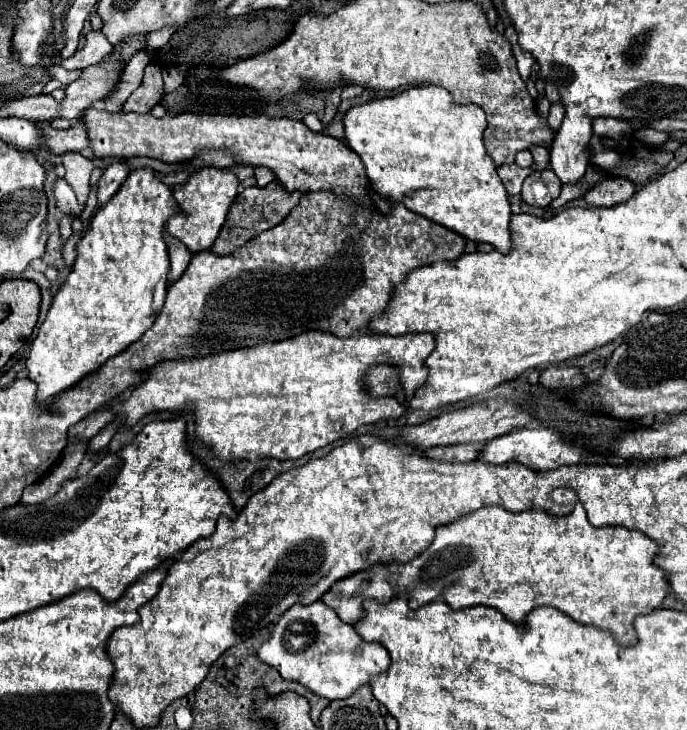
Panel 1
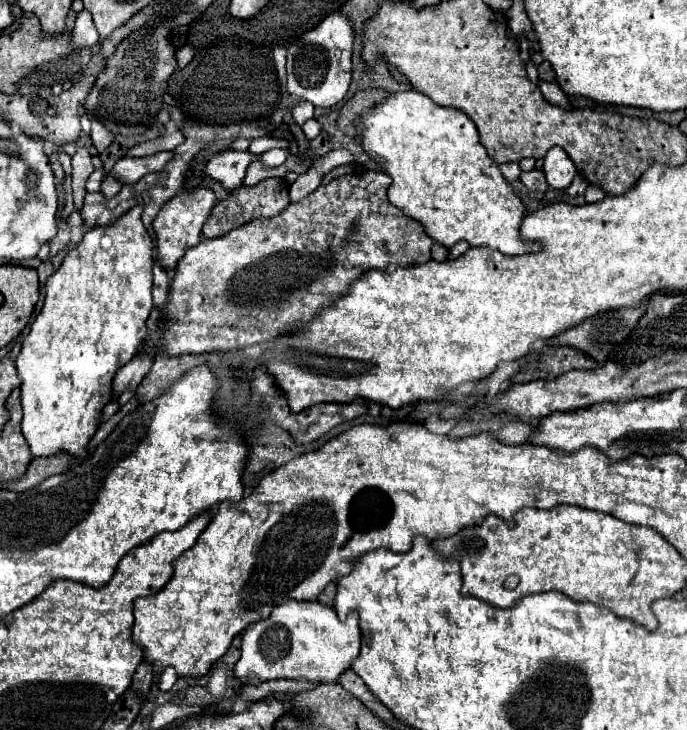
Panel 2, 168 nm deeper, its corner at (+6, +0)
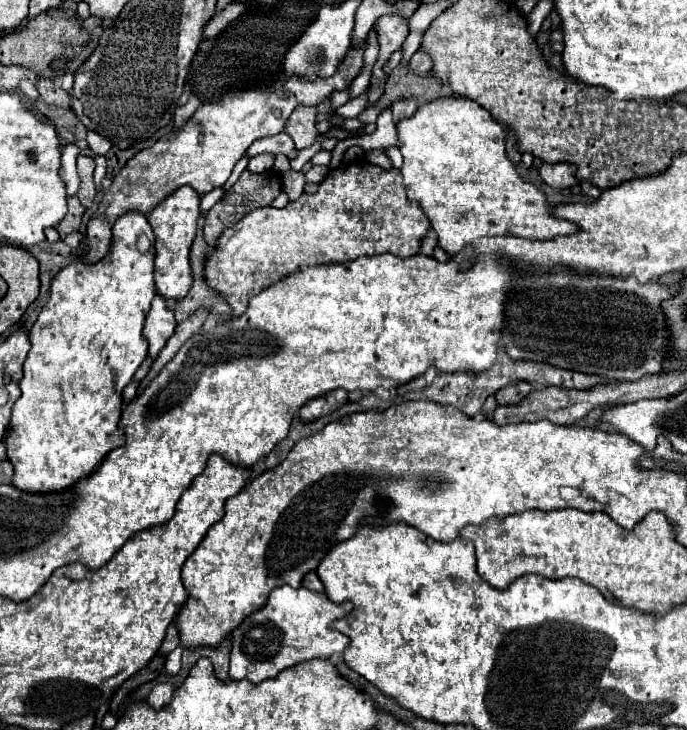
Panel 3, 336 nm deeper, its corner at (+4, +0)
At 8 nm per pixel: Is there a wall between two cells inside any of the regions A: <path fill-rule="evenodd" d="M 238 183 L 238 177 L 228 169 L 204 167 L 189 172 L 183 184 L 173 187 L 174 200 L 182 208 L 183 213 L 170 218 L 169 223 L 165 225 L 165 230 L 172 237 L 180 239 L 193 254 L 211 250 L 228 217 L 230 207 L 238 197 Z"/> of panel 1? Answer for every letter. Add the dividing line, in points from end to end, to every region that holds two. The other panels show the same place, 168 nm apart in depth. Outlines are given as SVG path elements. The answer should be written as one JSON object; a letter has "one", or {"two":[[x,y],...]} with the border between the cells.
{"A":"one"}

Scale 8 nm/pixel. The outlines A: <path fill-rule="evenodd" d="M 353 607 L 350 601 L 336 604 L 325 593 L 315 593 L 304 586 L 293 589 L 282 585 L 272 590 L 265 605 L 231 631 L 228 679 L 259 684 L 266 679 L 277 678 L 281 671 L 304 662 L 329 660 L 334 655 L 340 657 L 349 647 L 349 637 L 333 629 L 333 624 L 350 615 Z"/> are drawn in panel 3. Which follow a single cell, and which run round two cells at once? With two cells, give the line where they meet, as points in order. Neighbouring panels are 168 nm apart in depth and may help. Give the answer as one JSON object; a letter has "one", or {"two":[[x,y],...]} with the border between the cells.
{"A":"one"}

